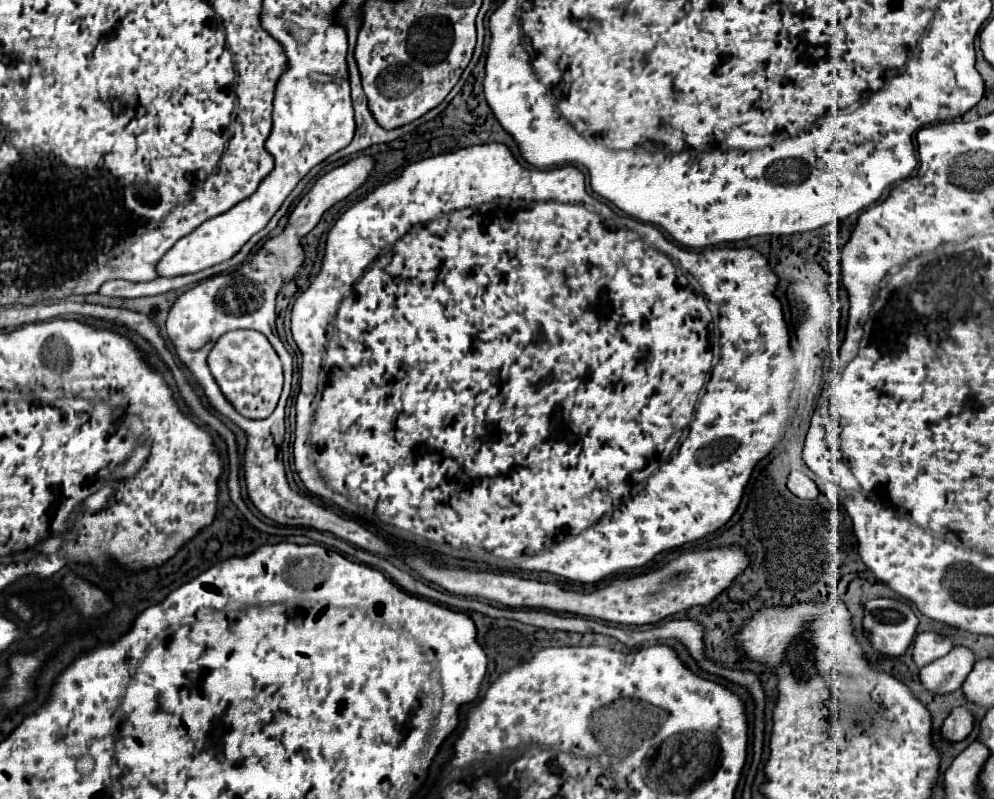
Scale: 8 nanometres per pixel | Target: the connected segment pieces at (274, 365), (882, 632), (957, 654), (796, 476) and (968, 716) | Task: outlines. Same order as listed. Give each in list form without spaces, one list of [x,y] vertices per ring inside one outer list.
[[[238,329],[222,335],[210,351],[208,365],[222,393],[236,407],[238,413],[244,413],[246,417],[266,419],[276,409],[282,391],[284,369],[274,347],[262,333]]]
[[[872,599],[864,607],[864,629],[870,643],[884,655],[898,657],[914,641],[918,617],[908,601]]]
[[[954,647],[942,659],[936,659],[930,665],[922,667],[920,681],[930,691],[952,693],[958,687],[962,687],[974,663],[976,663],[976,655],[972,655],[970,647]]]
[[[792,471],[788,477],[788,489],[800,497],[800,499],[816,499],[818,497],[818,487],[816,483],[804,475],[802,471]]]
[[[954,707],[942,725],[942,737],[948,741],[962,741],[974,727],[974,713],[966,707]]]

